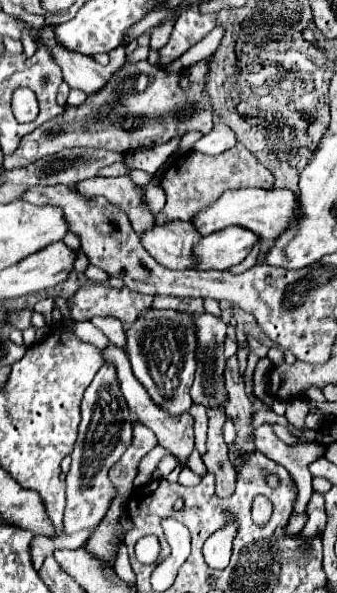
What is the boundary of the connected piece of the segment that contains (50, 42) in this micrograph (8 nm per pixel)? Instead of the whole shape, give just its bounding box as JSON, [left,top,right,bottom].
[32,27,126,95]

